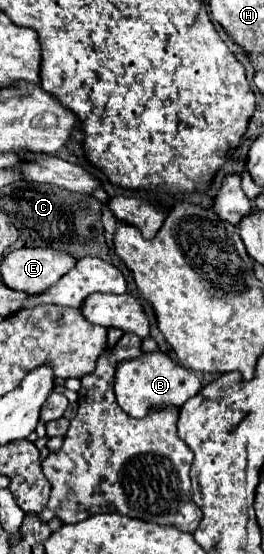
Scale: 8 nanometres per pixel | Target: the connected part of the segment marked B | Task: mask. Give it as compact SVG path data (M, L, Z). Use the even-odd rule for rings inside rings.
M149 352L141 354L135 360L121 362L115 374L115 394L117 404L133 418L145 418L149 410L161 410L165 406L181 408L189 398L193 398L201 388L199 378L193 370L187 370L175 364L163 352Z

